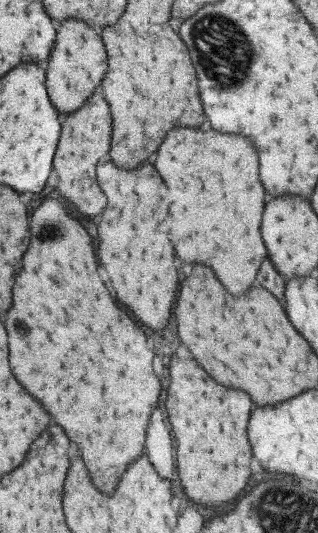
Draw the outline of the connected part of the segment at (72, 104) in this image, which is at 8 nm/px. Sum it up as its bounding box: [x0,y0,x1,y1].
[46,21,106,113]

